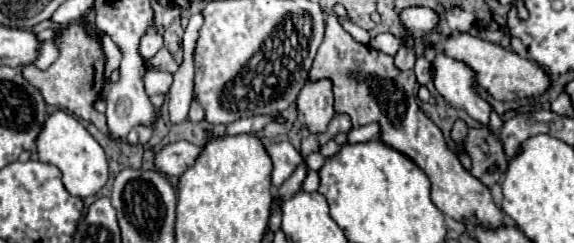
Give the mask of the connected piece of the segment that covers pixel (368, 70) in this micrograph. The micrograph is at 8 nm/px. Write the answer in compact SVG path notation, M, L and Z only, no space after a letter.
M327 16L325 18L325 38L323 38L323 44L317 50L317 56L315 56L313 68L309 72L309 78L311 80L319 80L319 78L331 78L333 80L335 110L349 114L351 122L353 122L353 128L359 128L359 126L365 126L365 124L371 124L371 122L381 124L381 140L385 144L389 144L391 148L399 150L401 154L409 156L429 176L429 180L431 180L431 200L435 202L435 206L443 214L447 214L447 216L451 216L451 218L455 218L459 222L481 220L481 224L505 224L503 212L501 212L501 208L495 206L489 188L485 184L481 184L475 176L471 176L461 166L457 156L447 148L441 130L419 110L417 92L415 92L417 80L415 80L413 70L407 70L407 72L399 70L393 64L393 56L387 56L387 54L383 54L383 52L379 52L379 50L375 50L371 46L363 46L363 44L355 42L341 28L341 24L337 22L337 16Z

